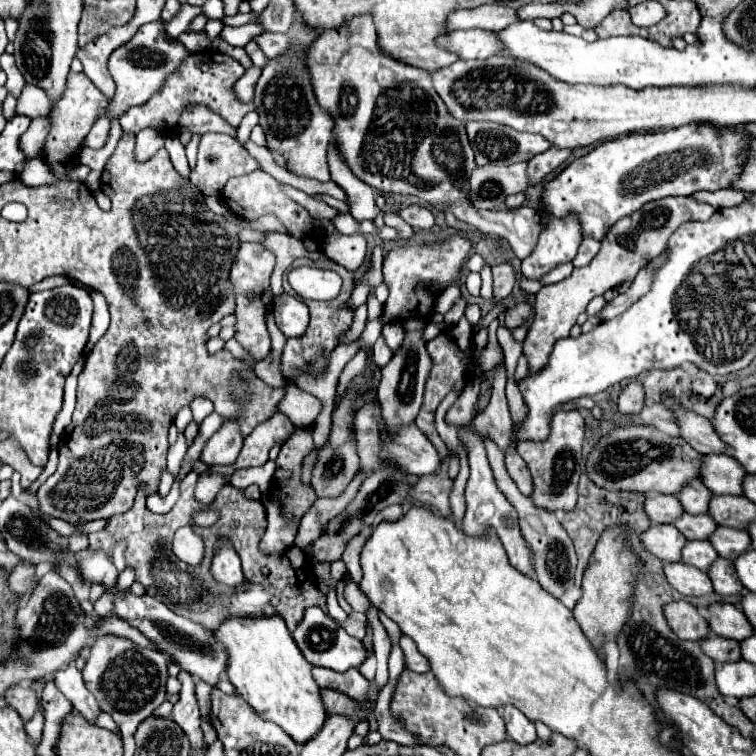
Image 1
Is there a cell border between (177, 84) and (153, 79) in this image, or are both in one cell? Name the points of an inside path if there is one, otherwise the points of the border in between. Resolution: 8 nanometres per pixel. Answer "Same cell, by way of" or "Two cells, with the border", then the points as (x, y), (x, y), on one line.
Two cells, with the border (141, 104), (148, 102), (152, 95), (164, 86), (165, 80), (175, 70), (178, 70), (181, 62), (184, 62), (186, 58)

